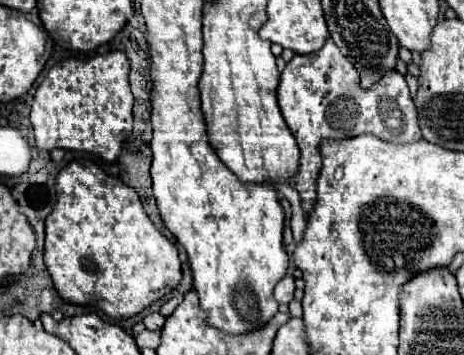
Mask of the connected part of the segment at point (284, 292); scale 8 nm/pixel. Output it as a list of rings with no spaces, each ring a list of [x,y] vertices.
[[[285,276],[277,286],[275,286],[275,300],[279,304],[289,304],[293,300],[293,292],[295,292],[295,284],[293,284],[293,276]]]

